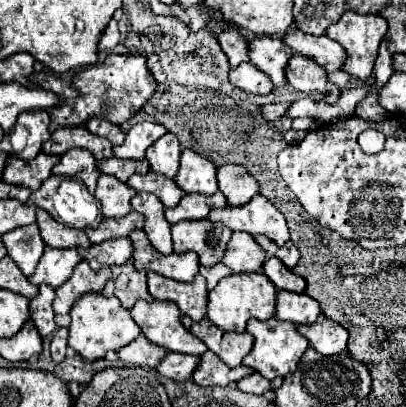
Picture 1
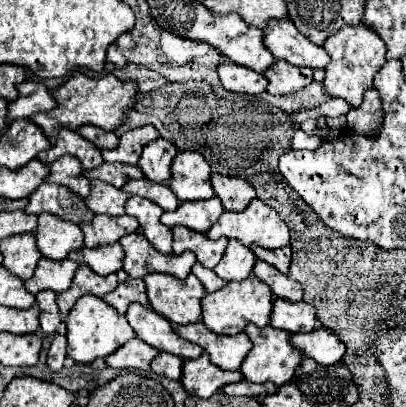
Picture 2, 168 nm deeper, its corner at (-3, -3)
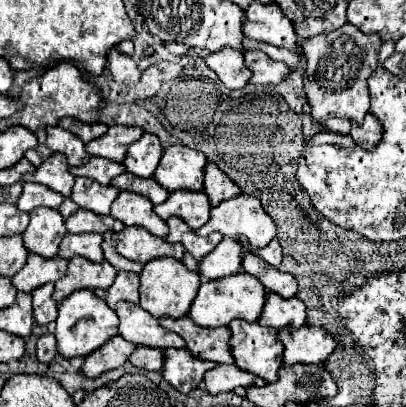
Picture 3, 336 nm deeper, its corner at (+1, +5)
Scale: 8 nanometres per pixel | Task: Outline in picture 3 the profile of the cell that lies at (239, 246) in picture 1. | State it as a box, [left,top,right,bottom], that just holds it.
[200,236,242,280]

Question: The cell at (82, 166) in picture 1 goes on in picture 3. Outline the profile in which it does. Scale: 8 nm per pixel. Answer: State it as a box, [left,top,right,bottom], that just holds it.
[24,152,74,196]

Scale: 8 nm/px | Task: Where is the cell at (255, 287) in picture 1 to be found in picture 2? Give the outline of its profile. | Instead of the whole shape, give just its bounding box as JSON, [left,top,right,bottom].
[202,276,272,334]

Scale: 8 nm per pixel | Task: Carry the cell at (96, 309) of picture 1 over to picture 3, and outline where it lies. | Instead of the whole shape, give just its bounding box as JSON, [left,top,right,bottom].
[56,290,118,358]

